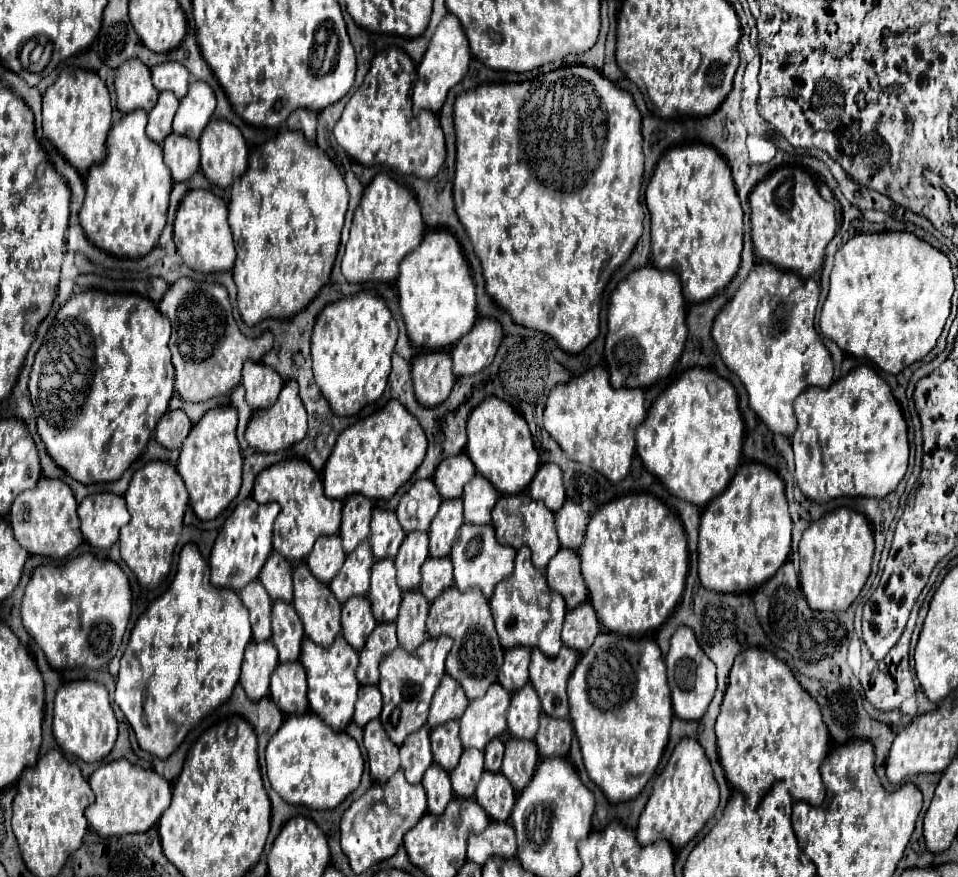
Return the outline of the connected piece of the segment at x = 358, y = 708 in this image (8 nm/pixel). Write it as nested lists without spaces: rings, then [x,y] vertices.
[[[361,686],[359,688],[359,698],[357,698],[357,704],[355,704],[353,722],[359,728],[363,728],[369,720],[379,718],[381,706],[383,706],[383,702],[381,702],[379,688],[377,686]]]

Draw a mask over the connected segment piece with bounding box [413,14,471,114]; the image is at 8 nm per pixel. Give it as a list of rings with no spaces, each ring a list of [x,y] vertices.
[[[447,14],[439,22],[439,26],[437,26],[437,30],[435,30],[425,54],[423,54],[423,60],[421,60],[419,68],[417,68],[419,80],[417,80],[415,90],[413,90],[415,114],[419,110],[423,110],[423,108],[439,112],[443,102],[445,102],[445,96],[447,96],[449,88],[453,88],[467,74],[469,60],[471,60],[471,52],[469,52],[469,44],[467,44],[465,32],[461,28],[461,22],[453,14]]]

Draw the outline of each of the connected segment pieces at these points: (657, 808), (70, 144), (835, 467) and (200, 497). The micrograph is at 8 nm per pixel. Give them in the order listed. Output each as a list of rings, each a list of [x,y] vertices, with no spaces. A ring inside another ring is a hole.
[[[681,738],[667,766],[655,780],[645,810],[641,812],[637,826],[639,844],[647,846],[655,840],[667,840],[675,850],[683,848],[715,814],[717,804],[719,804],[719,786],[715,782],[703,746],[695,738]]]
[[[65,68],[43,94],[43,134],[65,160],[85,174],[105,156],[105,138],[111,128],[111,102],[103,80],[93,70]]]
[[[861,366],[835,382],[831,388],[807,388],[793,402],[799,420],[797,432],[791,438],[795,452],[795,482],[799,490],[815,502],[827,502],[839,496],[873,496],[883,498],[897,488],[905,476],[909,462],[907,424],[901,408],[893,398],[887,382],[869,366]]]
[[[217,406],[209,410],[197,424],[193,424],[187,440],[181,446],[177,472],[181,474],[193,512],[201,520],[217,518],[237,496],[241,486],[241,448],[235,438],[237,410],[233,406]]]

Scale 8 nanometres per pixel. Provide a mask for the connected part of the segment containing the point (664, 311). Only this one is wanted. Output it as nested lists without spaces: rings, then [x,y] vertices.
[[[653,266],[633,270],[611,294],[607,316],[605,362],[611,374],[611,386],[643,388],[671,372],[687,340],[685,300],[679,278],[671,270],[657,270]]]

